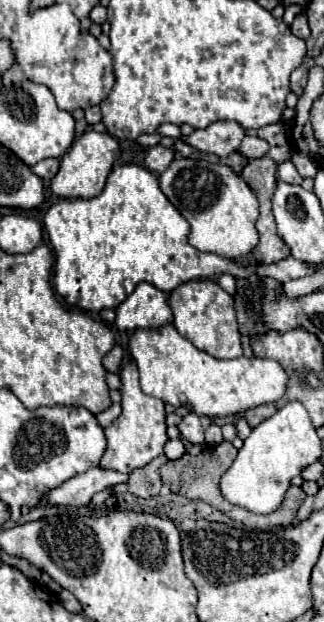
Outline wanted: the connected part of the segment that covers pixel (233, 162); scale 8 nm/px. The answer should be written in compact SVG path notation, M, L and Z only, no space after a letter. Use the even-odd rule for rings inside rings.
M231 153L229 157L225 157L225 159L221 159L221 163L225 163L225 165L229 165L235 173L241 173L243 171L243 167L247 165L247 157L243 157L241 153Z

